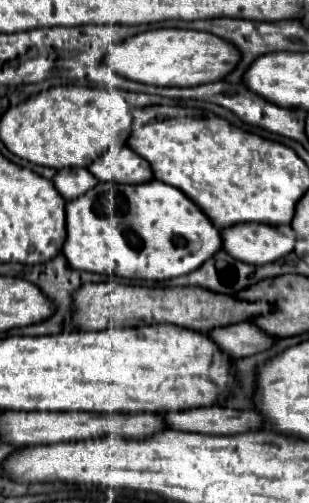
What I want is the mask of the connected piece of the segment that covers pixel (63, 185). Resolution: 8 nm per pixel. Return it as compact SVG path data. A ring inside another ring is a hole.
M64 168L58 170L56 178L52 180L56 190L64 196L64 200L76 200L78 196L86 194L96 186L96 176L92 176L86 168Z

